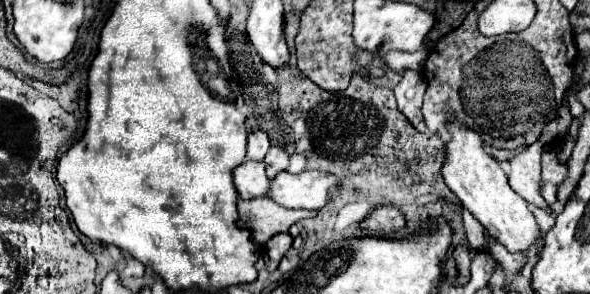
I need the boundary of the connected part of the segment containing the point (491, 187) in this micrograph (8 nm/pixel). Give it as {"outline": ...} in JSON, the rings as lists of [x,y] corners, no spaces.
{"outline":[[[453,122],[449,124],[449,134],[453,136],[447,142],[447,160],[443,164],[443,178],[445,184],[457,194],[461,204],[483,224],[487,234],[503,244],[509,252],[527,254],[533,246],[539,244],[541,230],[529,204],[509,186],[509,180],[497,160],[483,150],[481,140],[473,130],[467,130],[465,124]]]}

